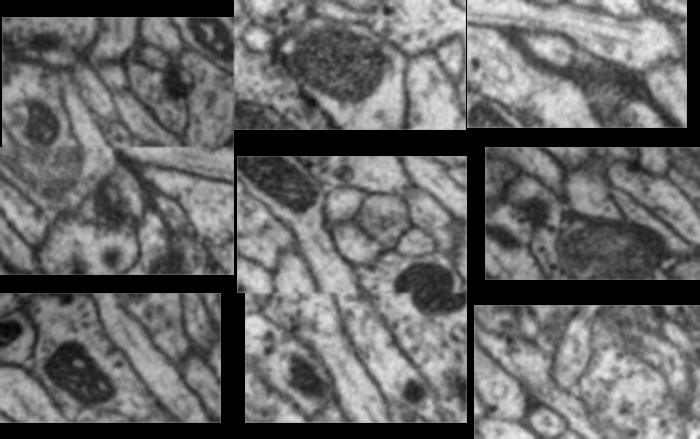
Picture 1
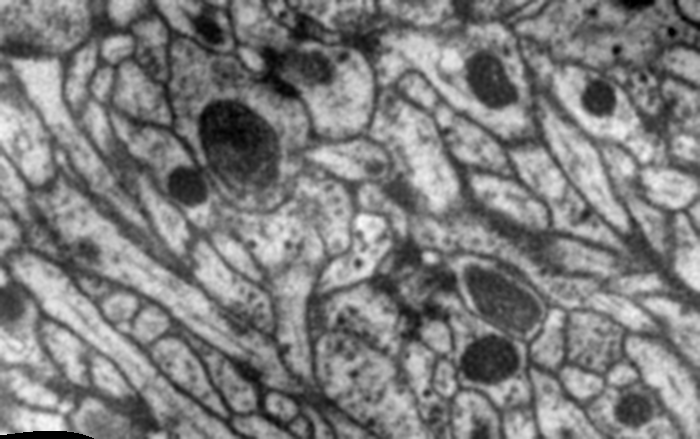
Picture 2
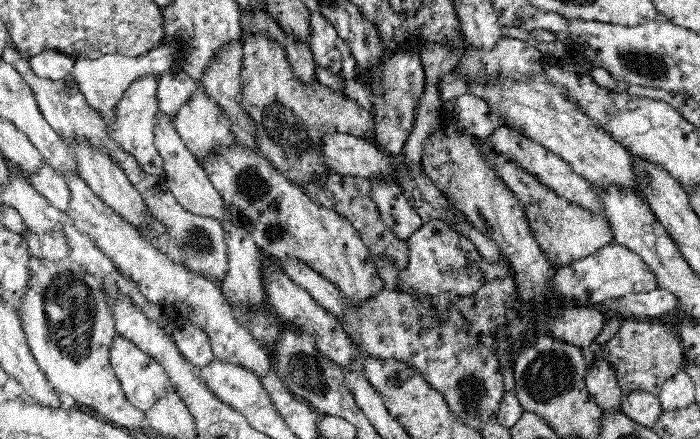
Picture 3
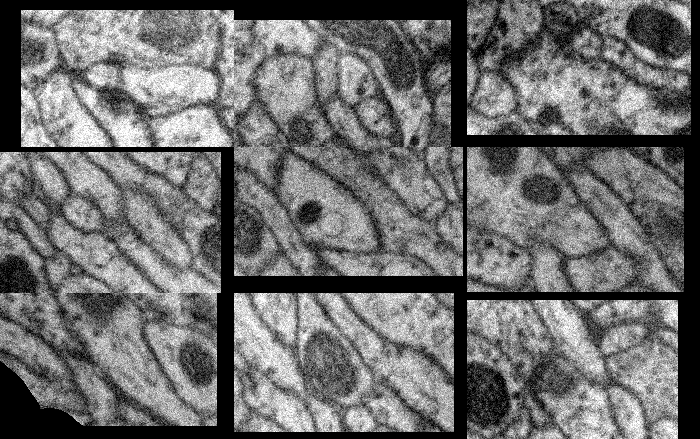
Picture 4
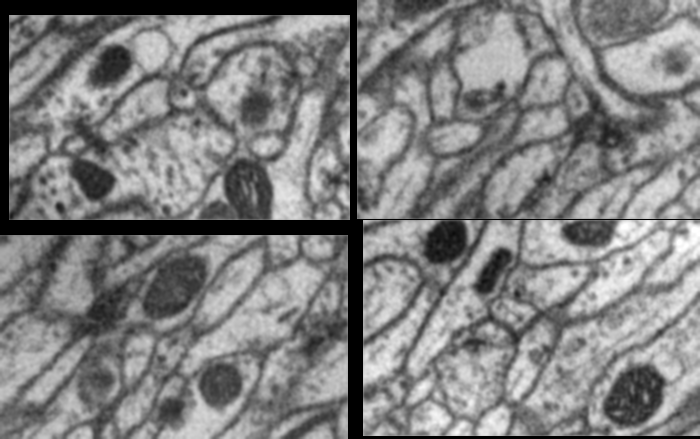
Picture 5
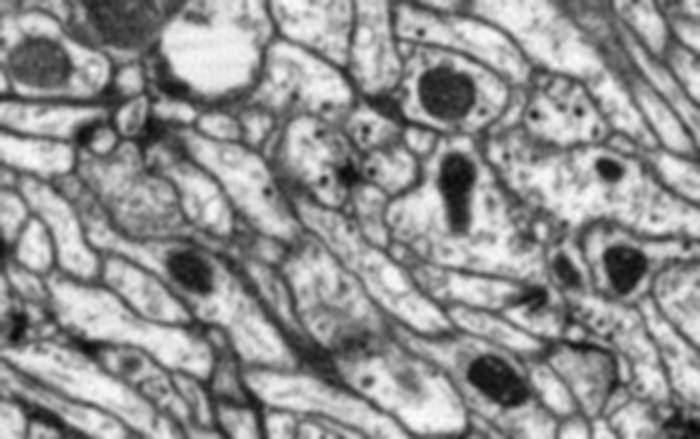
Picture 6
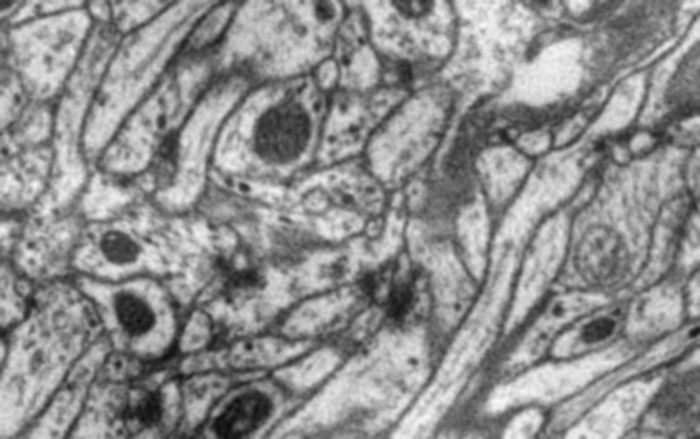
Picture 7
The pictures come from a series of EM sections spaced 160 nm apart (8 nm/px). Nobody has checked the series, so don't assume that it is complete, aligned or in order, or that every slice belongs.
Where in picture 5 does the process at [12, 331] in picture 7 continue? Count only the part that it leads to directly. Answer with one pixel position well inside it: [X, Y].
[384, 290]

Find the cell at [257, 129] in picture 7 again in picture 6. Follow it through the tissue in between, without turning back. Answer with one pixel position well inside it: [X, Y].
[445, 91]

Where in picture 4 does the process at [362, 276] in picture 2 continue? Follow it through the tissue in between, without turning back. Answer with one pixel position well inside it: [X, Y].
[486, 255]

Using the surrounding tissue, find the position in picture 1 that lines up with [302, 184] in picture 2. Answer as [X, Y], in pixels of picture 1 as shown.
[91, 164]

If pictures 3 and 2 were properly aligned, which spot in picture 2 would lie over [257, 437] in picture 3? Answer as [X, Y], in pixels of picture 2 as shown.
[205, 423]

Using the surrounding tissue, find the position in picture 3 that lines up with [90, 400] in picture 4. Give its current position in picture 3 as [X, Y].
[49, 426]

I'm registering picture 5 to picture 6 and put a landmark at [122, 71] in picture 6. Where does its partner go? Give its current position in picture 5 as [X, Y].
[594, 67]

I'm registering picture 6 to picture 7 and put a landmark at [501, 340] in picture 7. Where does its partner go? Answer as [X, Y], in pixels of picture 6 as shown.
[253, 304]

